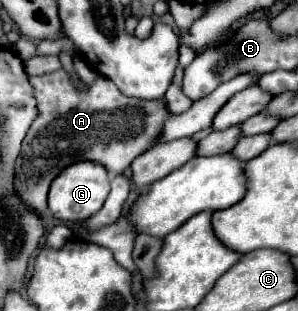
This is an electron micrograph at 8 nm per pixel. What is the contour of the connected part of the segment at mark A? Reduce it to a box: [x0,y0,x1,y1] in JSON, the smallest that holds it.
[16,69,172,215]

